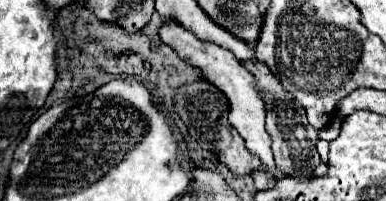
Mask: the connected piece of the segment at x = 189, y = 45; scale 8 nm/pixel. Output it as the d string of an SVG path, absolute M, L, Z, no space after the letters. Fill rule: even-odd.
M165 24L159 28L159 38L173 46L173 50L177 50L181 54L181 58L189 60L191 66L197 66L205 80L215 84L221 92L227 94L229 98L229 104L231 104L231 112L229 112L229 122L231 126L243 136L245 140L245 146L247 150L257 156L261 160L261 164L265 166L265 172L267 172L267 178L269 180L277 180L277 166L275 166L275 160L273 160L273 152L271 152L271 136L269 132L265 130L265 100L263 100L263 94L259 92L257 84L255 84L255 76L225 48L217 46L217 44L211 44L211 42L201 42L197 40L189 30L177 26L177 24Z

